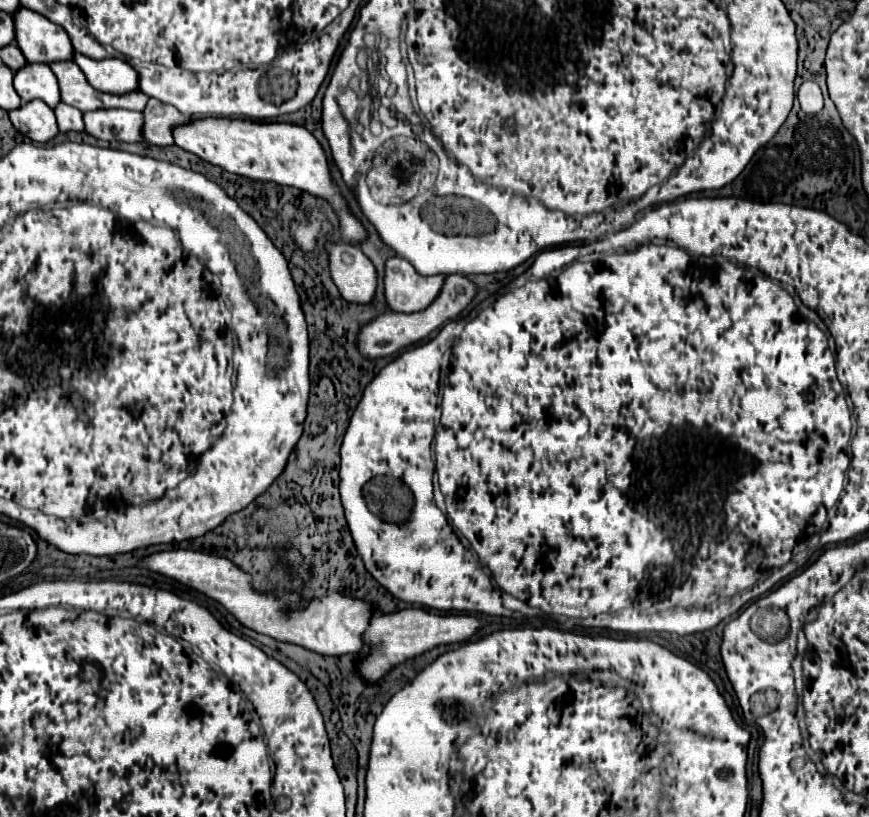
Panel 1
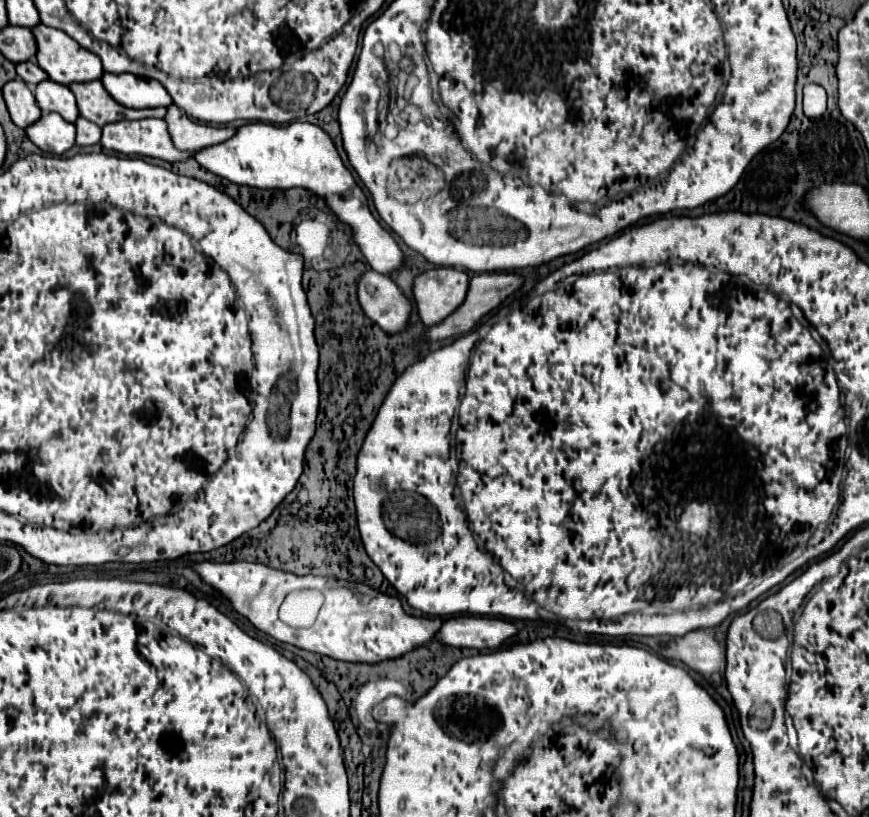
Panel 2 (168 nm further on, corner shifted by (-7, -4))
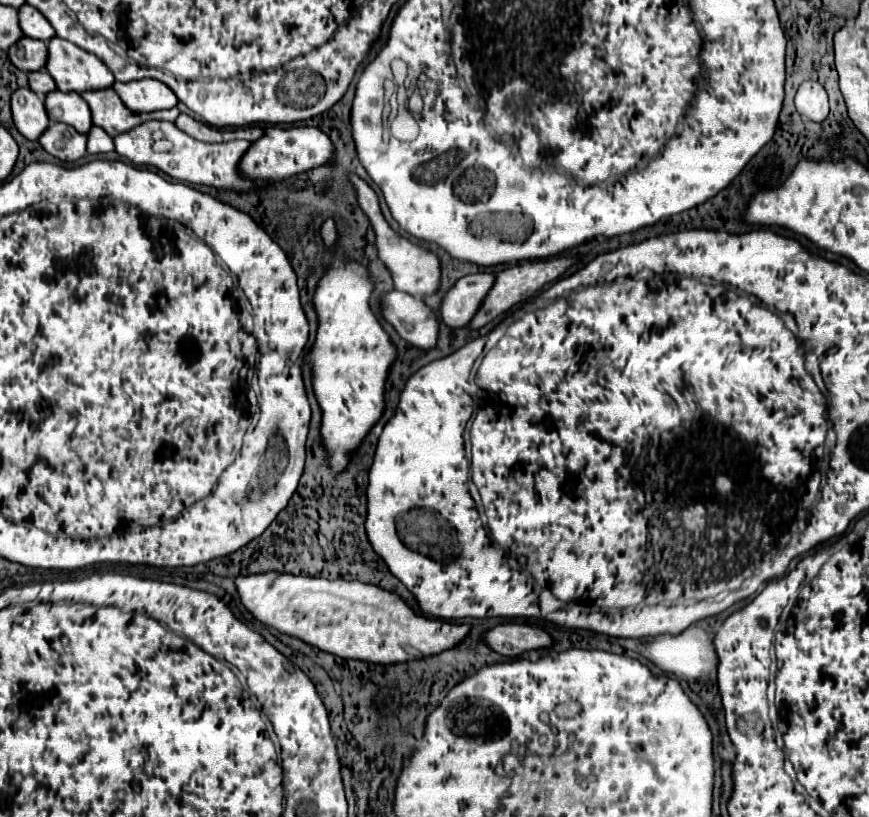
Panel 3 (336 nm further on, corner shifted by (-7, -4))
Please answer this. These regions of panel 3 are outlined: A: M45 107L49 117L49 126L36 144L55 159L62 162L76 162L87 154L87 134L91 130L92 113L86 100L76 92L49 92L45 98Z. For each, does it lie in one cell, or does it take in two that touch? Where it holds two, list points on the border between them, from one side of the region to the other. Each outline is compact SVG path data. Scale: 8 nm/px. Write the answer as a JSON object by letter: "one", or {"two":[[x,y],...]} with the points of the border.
{"A":{"two":[[49,123],[67,123],[78,132],[86,135]]}}

